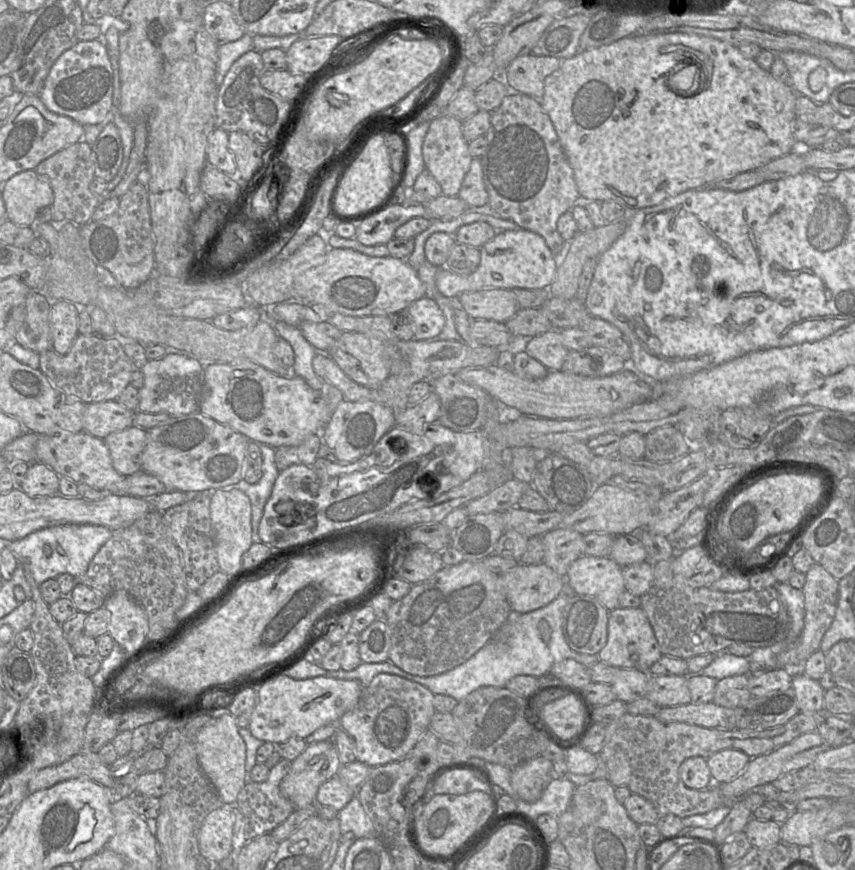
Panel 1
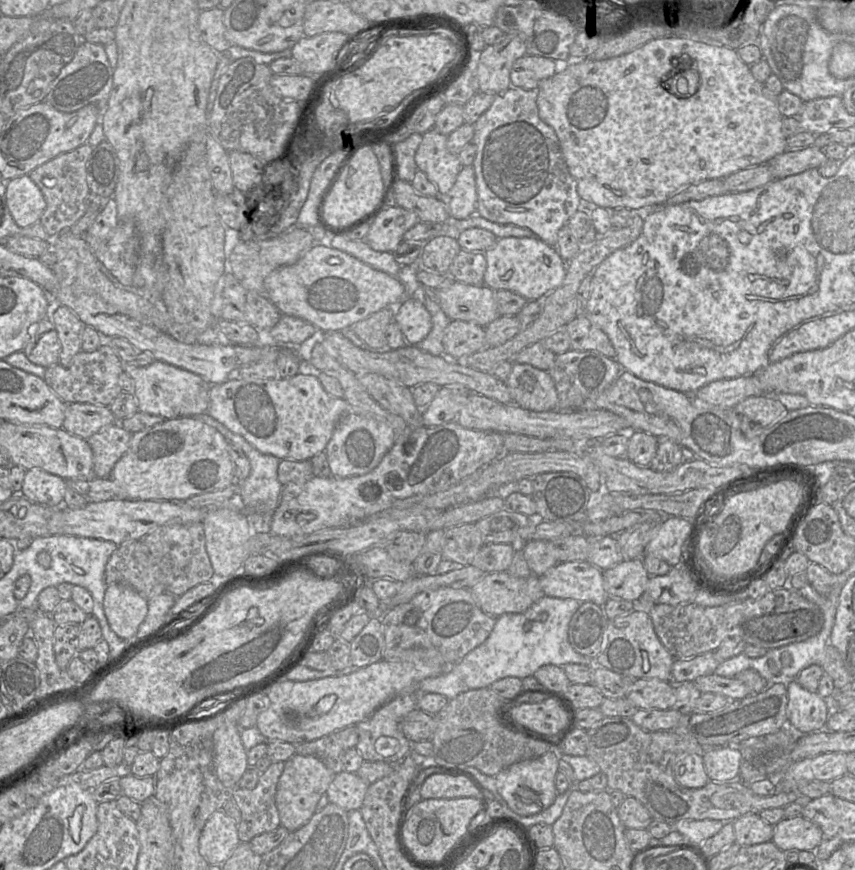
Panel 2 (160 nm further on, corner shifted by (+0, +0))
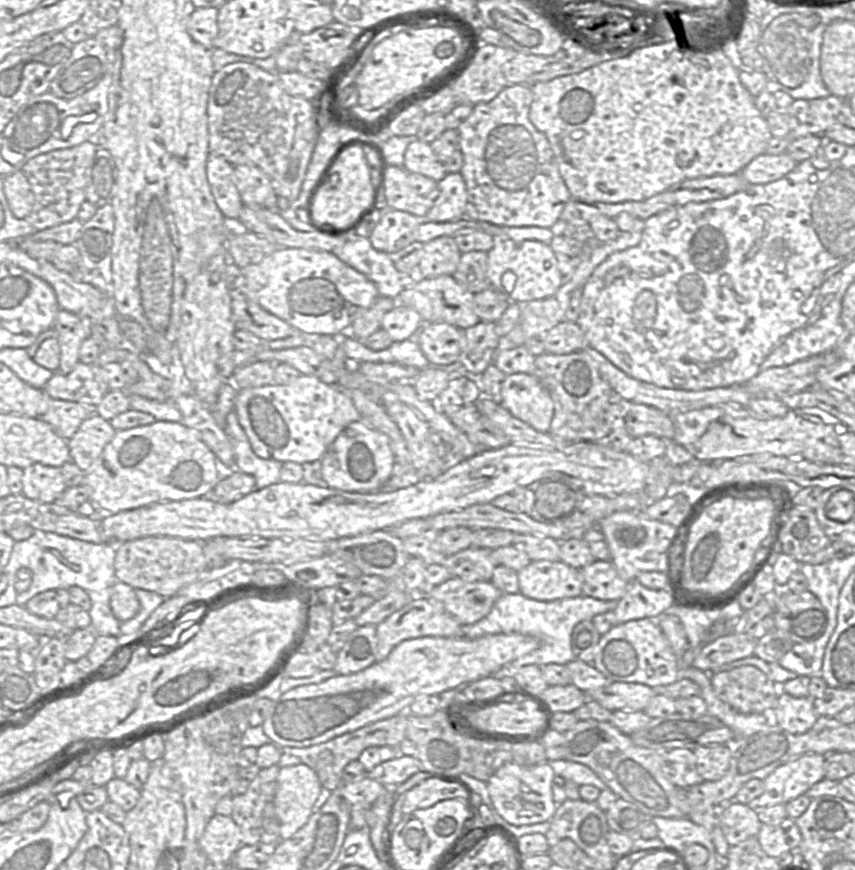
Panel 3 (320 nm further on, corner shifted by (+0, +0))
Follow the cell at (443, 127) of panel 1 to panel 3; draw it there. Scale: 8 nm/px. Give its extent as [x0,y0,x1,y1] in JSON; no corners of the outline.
[403,138,447,182]

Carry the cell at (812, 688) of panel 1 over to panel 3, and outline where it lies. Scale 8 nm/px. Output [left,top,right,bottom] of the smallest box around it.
[774,692,818,735]

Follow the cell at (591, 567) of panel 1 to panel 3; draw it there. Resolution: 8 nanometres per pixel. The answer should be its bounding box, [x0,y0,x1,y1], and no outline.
[517,561,582,601]

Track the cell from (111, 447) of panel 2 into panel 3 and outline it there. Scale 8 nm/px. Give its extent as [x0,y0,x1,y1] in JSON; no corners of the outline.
[67,414,116,472]

